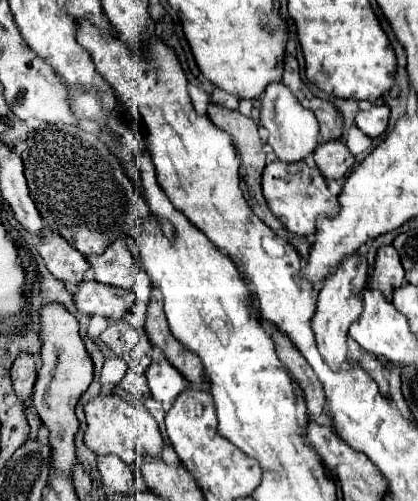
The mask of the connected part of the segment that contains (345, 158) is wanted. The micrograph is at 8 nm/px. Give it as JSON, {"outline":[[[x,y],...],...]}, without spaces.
{"outline":[[[327,141],[327,143],[321,143],[317,149],[315,149],[315,155],[313,155],[319,171],[323,171],[323,177],[325,179],[341,179],[345,177],[345,173],[353,167],[355,163],[355,157],[353,153],[345,147],[343,141]]]}

